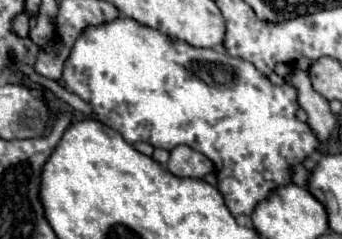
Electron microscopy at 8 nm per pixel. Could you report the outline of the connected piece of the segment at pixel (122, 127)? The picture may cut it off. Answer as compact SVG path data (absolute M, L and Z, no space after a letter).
M119 17L111 23L85 29L65 61L63 81L67 91L75 91L85 103L89 103L97 113L97 119L117 129L125 141L135 143L141 139L167 151L177 145L189 145L209 157L215 165L217 189L235 217L249 217L249 213L253 213L253 205L257 205L269 189L293 183L293 167L303 163L319 147L317 137L313 137L313 129L309 129L307 123L301 123L295 115L299 105L293 85L273 85L245 59L171 41L167 35L129 17Z

